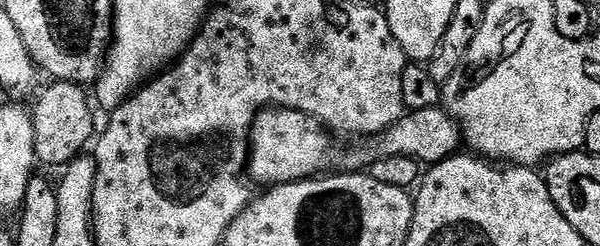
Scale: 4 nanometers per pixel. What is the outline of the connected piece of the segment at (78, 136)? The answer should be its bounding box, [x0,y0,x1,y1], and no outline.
[31,80,94,169]

